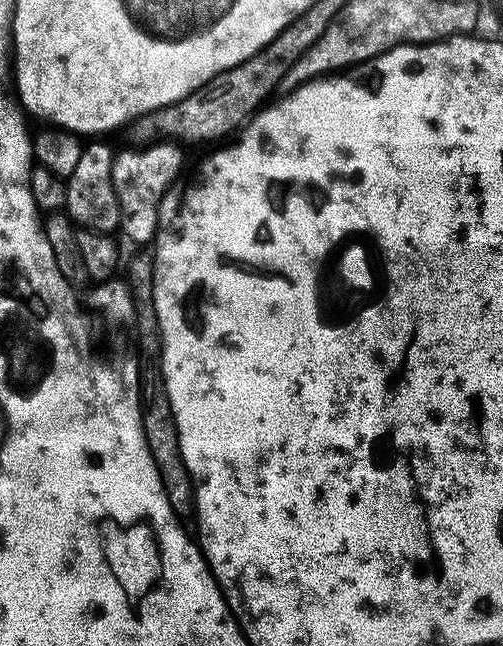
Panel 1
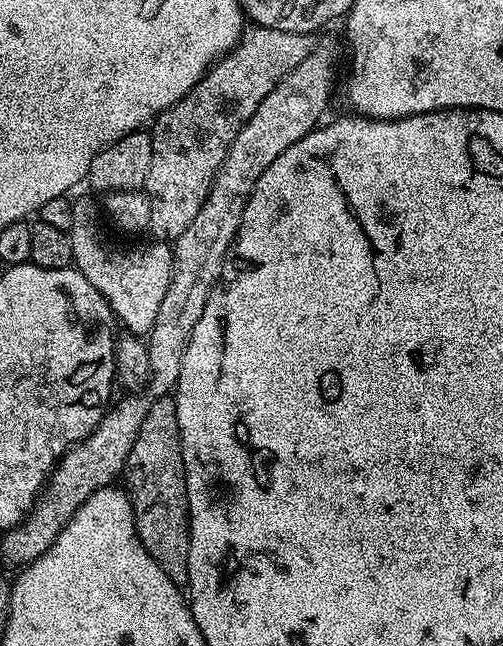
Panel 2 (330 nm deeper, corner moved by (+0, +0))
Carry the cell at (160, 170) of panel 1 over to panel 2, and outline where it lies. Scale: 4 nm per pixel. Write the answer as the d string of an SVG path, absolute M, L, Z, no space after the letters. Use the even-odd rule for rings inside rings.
M252 26L241 35L235 48L225 52L211 68L205 72L196 85L181 98L174 106L170 106L156 117L150 128L152 138L152 153L150 154L150 170L146 174L143 193L150 202L150 222L147 226L149 233L153 232L155 239L160 242L174 242L186 231L186 226L194 222L198 210L202 210L202 202L206 202L206 194L210 194L216 172L222 166L238 130L250 122L250 114L258 110L262 98L270 94L314 51L313 37L303 32L283 32Z

